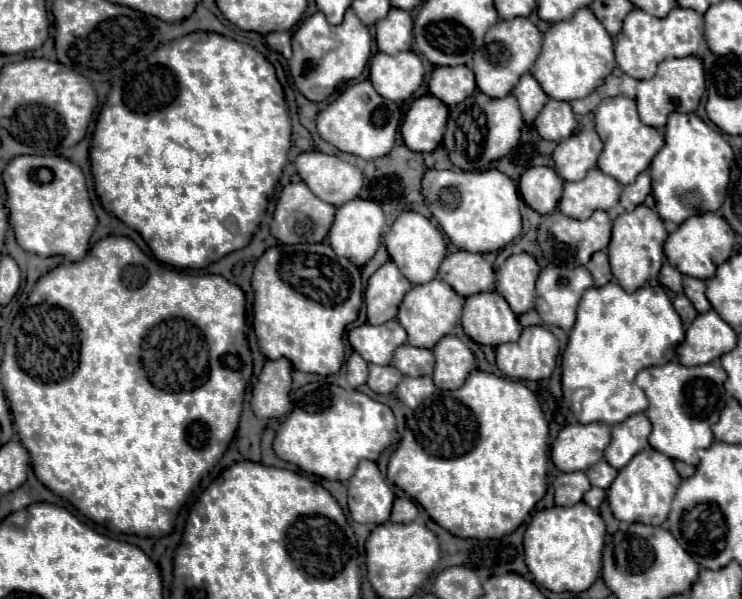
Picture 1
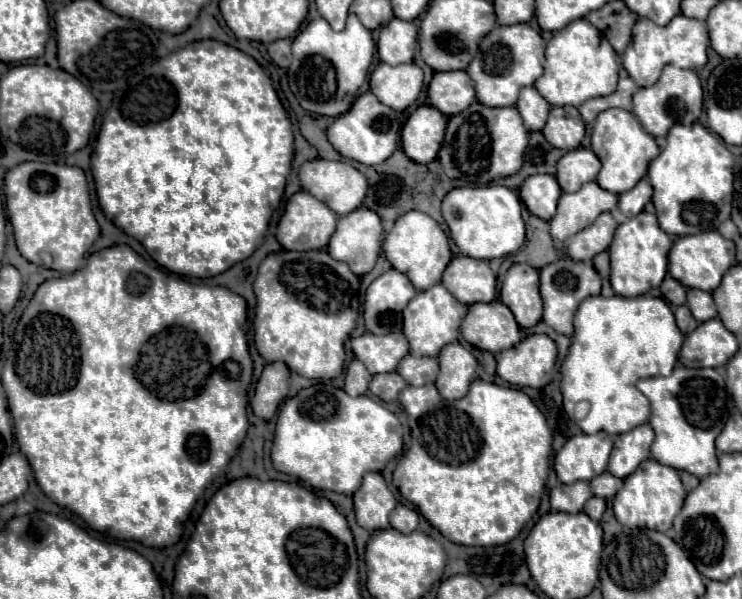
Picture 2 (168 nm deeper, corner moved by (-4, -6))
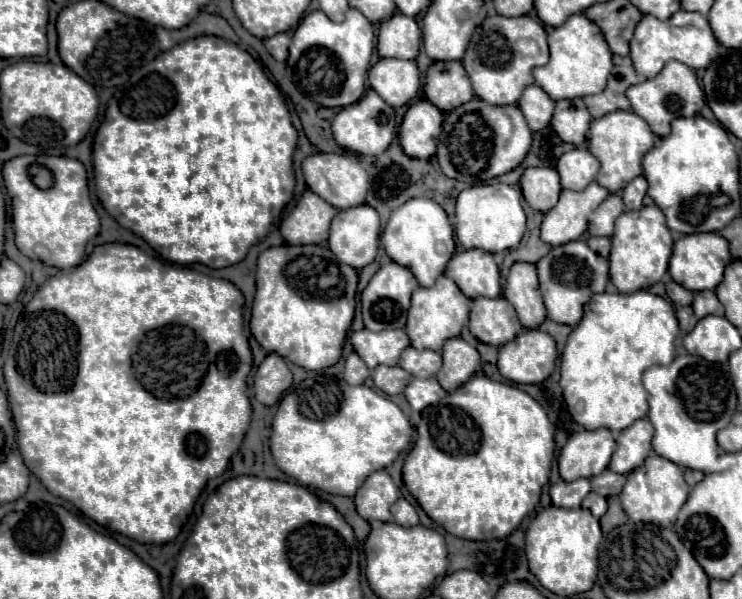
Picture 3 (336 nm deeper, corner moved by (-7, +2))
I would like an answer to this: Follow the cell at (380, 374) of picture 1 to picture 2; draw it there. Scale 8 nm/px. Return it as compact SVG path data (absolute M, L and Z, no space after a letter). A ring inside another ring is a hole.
M389 372L389 374L375 374L369 390L375 396L379 396L383 402L393 402L393 400L397 400L399 392L405 386L407 386L407 382L397 372Z

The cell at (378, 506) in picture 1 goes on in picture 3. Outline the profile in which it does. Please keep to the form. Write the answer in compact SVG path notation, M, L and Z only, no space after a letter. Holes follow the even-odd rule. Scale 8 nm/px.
M378 470L368 476L368 480L364 482L362 488L358 488L354 502L356 502L358 514L364 520L392 522L390 506L398 500L398 496L400 496L400 492L398 492L396 484L392 482L392 478L388 476L388 472Z

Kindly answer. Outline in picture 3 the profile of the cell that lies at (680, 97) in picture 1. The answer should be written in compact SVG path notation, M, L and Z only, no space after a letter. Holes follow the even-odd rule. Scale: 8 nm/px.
M670 60L656 78L644 80L644 82L634 84L632 88L628 88L626 96L630 100L632 110L650 124L650 128L656 136L668 136L670 122L674 118L696 116L700 112L700 108L704 106L704 92L698 84L698 78L696 78L694 70L688 68L686 64L676 62L676 60Z

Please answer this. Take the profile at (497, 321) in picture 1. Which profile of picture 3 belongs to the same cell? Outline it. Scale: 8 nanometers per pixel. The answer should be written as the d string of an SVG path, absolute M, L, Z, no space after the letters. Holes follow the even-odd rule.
M476 298L470 310L470 332L484 344L502 346L520 332L520 322L508 300Z

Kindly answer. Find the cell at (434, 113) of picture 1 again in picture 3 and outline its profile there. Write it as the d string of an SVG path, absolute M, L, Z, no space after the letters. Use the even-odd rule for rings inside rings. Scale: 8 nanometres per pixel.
M428 100L412 104L398 130L402 150L410 158L432 158L436 154L436 138L440 136L442 118L442 112Z

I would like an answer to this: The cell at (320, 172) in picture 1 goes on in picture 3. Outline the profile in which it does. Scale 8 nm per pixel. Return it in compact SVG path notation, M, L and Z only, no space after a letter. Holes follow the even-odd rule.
M314 154L314 156L308 156L302 162L302 172L304 172L308 188L312 192L316 192L320 198L324 198L328 204L332 204L334 208L344 210L344 208L364 204L364 198L366 198L366 192L368 192L368 174L354 156Z

